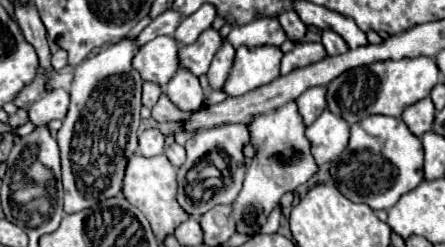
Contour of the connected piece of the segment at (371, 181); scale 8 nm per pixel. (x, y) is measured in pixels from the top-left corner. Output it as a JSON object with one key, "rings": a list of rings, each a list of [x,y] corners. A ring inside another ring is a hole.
{"rings":[[[370,115],[352,125],[350,141],[344,153],[332,163],[330,175],[338,191],[354,203],[366,203],[372,209],[390,209],[404,193],[424,181],[424,149],[420,139],[396,117]]]}

